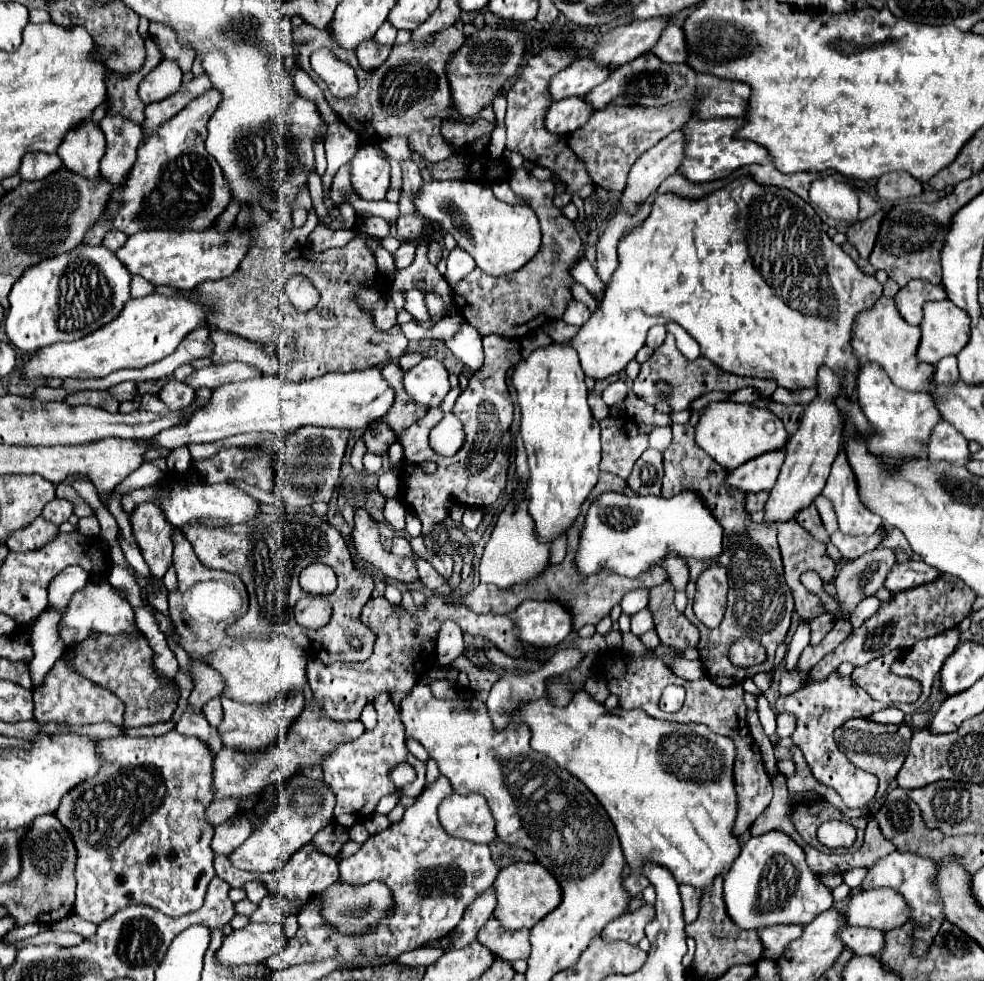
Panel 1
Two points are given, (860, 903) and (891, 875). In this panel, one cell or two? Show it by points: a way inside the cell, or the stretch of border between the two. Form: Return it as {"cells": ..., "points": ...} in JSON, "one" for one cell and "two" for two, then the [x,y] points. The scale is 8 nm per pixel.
{"cells":"two","points":[[859,890],[893,889],[906,900],[908,907],[910,907],[909,922]]}

